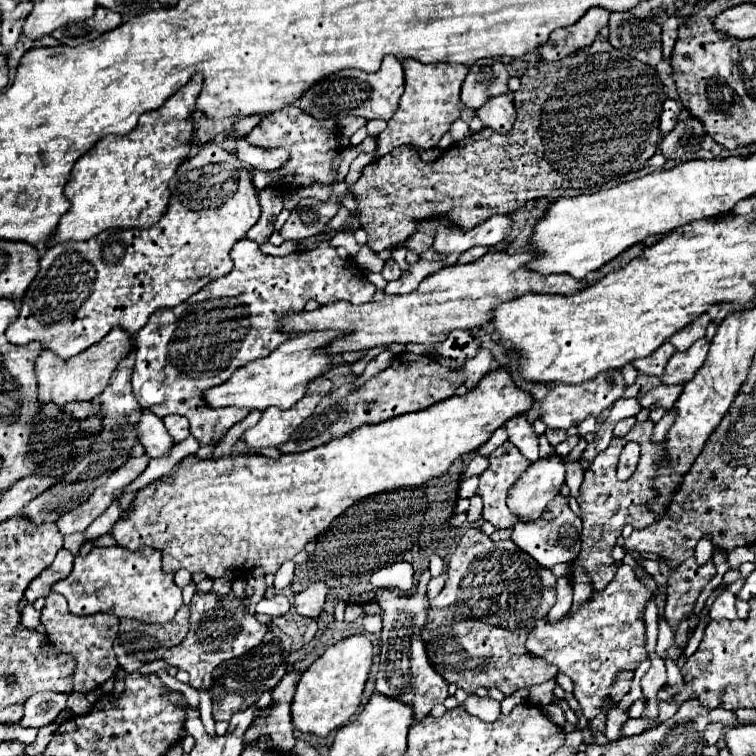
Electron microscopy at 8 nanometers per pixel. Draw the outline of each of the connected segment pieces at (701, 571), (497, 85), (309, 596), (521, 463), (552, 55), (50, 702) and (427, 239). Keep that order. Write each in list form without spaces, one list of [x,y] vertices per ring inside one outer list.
[[[694,558],[682,562],[672,570],[668,578],[668,600],[666,600],[666,620],[672,628],[676,628],[682,620],[692,614],[694,602],[700,596],[704,584],[708,584],[716,574],[714,562],[706,566],[698,566]]]
[[[492,62],[492,66],[478,66],[470,68],[462,84],[462,104],[478,110],[486,100],[506,94],[508,92],[508,70],[502,62]]]
[[[324,582],[310,584],[304,592],[296,594],[296,600],[294,600],[296,612],[302,614],[302,616],[306,616],[306,618],[318,618],[318,614],[324,608],[326,594],[328,594],[328,588],[326,588]]]
[[[502,444],[488,456],[488,460],[490,466],[480,476],[480,484],[478,484],[480,488],[476,492],[484,500],[482,518],[498,530],[514,528],[518,518],[506,506],[506,492],[520,478],[520,474],[530,466],[530,462],[512,444]]]
[[[590,8],[580,22],[562,28],[562,30],[554,30],[548,38],[548,42],[544,46],[538,48],[538,54],[542,60],[562,60],[568,54],[586,48],[594,42],[596,34],[600,32],[602,26],[608,24],[608,16],[610,12],[604,8]]]
[[[38,692],[30,696],[26,702],[26,714],[20,720],[20,726],[42,728],[50,724],[66,708],[66,700],[68,700],[68,694],[60,694],[60,692]]]
[[[418,232],[418,234],[410,236],[410,238],[404,242],[404,246],[406,246],[406,250],[412,250],[412,252],[420,254],[420,252],[424,252],[424,250],[428,250],[428,248],[432,246],[432,236]]]

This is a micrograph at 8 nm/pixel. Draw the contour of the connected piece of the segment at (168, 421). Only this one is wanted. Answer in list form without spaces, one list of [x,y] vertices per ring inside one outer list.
[[[166,416],[164,418],[164,426],[168,428],[168,432],[172,434],[172,438],[176,440],[176,442],[182,442],[190,432],[188,432],[188,428],[190,428],[190,424],[188,424],[188,420],[184,418],[184,416]]]

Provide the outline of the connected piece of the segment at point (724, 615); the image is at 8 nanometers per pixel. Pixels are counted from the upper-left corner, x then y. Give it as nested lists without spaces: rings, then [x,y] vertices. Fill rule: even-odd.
[[[722,592],[710,607],[709,617],[712,620],[734,620],[736,618],[736,596],[732,592]]]

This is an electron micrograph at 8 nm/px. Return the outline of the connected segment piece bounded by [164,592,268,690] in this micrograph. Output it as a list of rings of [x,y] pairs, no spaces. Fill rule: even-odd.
[[[196,592],[192,598],[192,616],[190,616],[190,632],[186,634],[186,638],[174,646],[172,650],[164,652],[164,660],[178,668],[178,670],[186,670],[190,674],[188,684],[196,690],[210,690],[212,688],[212,672],[218,666],[216,664],[216,654],[218,652],[226,652],[232,658],[242,656],[244,652],[256,648],[264,634],[268,632],[266,624],[260,624],[254,616],[250,614],[242,614],[242,616],[232,616],[232,618],[222,618],[222,610],[218,606],[218,596],[214,592],[210,592],[208,596],[204,596],[202,600],[202,592]]]

